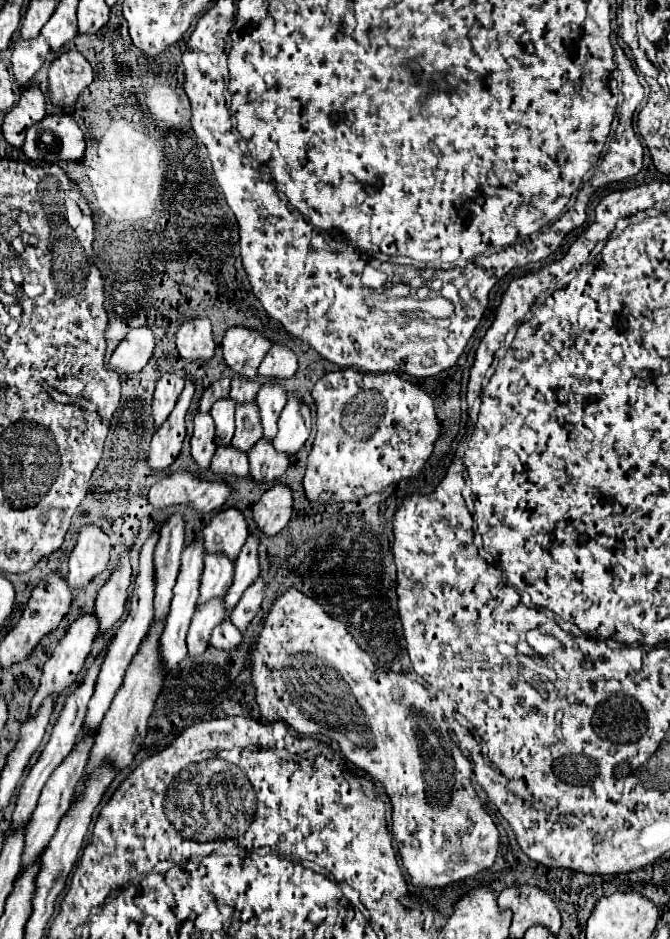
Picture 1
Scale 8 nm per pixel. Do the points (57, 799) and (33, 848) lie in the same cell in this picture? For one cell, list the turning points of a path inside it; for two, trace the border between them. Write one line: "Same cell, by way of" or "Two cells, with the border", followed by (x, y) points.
Same cell, by way of (40, 823)

